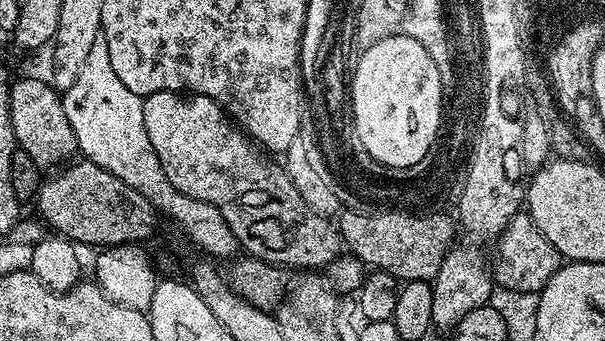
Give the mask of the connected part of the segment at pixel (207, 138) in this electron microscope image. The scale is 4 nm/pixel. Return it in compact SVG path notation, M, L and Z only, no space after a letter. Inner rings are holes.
M157 92L145 97L142 105L148 142L152 142L152 150L156 150L156 158L160 158L164 174L168 174L168 182L172 182L180 194L216 206L238 240L239 249L247 257L290 270L325 267L338 259L344 245L337 227L300 198L300 190L296 190L285 167L281 163L273 164L270 161L273 159L227 116L216 101L181 92Z

